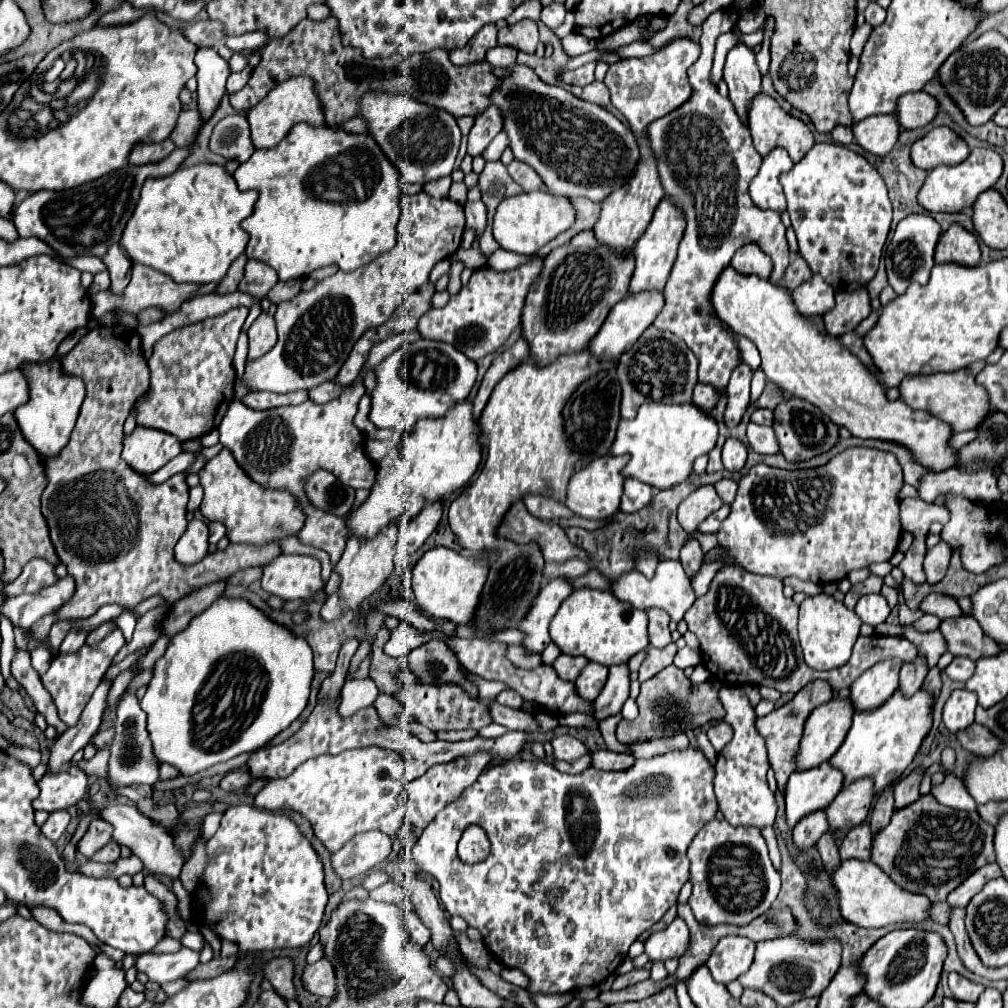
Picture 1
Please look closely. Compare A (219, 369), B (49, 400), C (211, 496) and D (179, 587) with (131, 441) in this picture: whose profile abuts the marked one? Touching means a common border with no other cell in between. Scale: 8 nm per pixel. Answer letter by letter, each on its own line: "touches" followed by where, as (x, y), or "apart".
A: touches (160, 430)
B: apart
C: apart
D: touches (127, 462)

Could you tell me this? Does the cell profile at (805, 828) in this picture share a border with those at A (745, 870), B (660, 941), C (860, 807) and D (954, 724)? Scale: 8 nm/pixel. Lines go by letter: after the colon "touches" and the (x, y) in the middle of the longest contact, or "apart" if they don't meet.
A: apart
B: apart
C: touches (827, 818)
D: apart

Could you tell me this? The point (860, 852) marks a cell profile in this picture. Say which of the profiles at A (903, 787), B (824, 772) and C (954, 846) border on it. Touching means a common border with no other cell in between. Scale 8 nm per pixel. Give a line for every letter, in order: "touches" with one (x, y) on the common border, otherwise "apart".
A: apart
B: apart
C: touches (871, 847)

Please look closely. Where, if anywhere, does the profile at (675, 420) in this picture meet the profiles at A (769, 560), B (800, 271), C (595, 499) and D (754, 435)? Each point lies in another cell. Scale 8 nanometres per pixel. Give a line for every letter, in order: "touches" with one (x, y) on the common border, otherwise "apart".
A: apart
B: apart
C: touches (624, 465)
D: apart

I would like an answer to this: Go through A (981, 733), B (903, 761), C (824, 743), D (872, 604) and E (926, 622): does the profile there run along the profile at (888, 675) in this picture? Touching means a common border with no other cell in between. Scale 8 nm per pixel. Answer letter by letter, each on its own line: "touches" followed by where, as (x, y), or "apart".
A: apart
B: touches (880, 703)
C: touches (853, 703)
D: apart
E: apart

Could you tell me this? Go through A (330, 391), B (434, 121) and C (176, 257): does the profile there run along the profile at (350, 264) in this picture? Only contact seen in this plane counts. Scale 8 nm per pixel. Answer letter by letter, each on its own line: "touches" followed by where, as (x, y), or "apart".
A: apart
B: touches (385, 155)
C: touches (250, 213)

